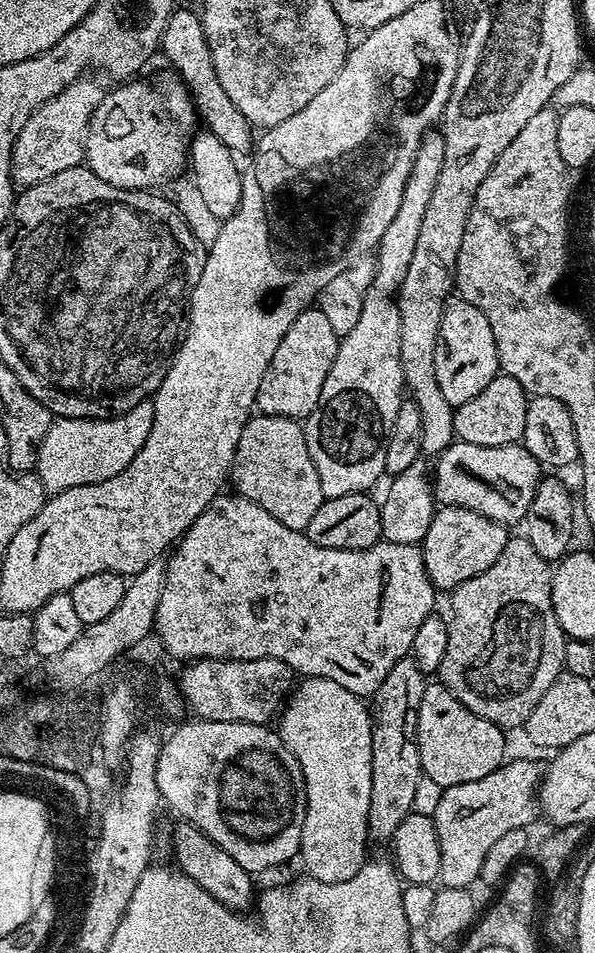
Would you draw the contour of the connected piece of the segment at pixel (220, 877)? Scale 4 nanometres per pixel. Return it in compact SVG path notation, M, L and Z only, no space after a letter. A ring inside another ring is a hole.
M180 822L177 825L172 832L172 856L176 859L175 867L184 872L186 878L198 882L198 886L202 890L206 890L206 894L210 894L210 898L222 902L222 906L232 909L233 912L243 913L247 909L244 907L248 903L249 907L254 900L254 892L252 896L253 873L238 866L238 862L234 862L234 858L230 858L230 854L226 854L226 850L222 850L222 846L218 846L218 842L214 842L206 834L202 834L202 830L198 830L198 826L187 822Z

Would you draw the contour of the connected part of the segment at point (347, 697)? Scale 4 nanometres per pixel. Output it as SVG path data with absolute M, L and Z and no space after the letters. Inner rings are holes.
M310 676L301 679L293 687L286 703L283 705L282 711L279 713L279 720L278 731L282 742L286 746L286 750L290 750L290 754L296 759L304 775L302 781L304 789L304 821L302 822L302 838L300 839L298 860L304 863L305 870L309 872L307 875L312 880L317 880L321 884L346 882L346 878L354 878L354 874L358 874L358 870L362 870L362 866L366 862L364 851L367 850L368 844L370 845L368 815L370 814L370 786L372 785L372 718L369 705L361 697L354 695L350 690L346 690L346 686L338 686L338 682L330 682L326 678Z

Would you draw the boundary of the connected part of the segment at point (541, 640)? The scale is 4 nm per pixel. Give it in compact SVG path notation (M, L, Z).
M513 535L506 542L506 546L502 546L502 554L498 554L498 558L494 558L494 566L482 570L482 574L478 574L451 589L450 596L452 596L452 616L447 617L446 654L442 657L442 666L438 673L439 683L444 684L446 690L450 690L450 694L454 694L454 698L458 698L458 702L462 702L462 706L466 706L466 710L478 714L478 718L486 718L486 722L494 722L498 727L505 730L511 730L511 728L523 729L526 718L530 718L534 706L538 706L538 701L542 699L542 694L546 694L546 690L550 690L554 678L558 678L560 673L564 671L564 641L566 637L562 626L558 626L558 618L554 614L554 606L552 605L552 568L549 561L544 560L534 550L534 546L530 546L527 535Z

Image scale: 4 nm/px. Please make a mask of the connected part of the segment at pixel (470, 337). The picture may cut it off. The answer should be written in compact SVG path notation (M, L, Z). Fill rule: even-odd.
M453 294L448 297L442 310L442 326L438 330L438 342L436 343L436 353L434 354L434 374L446 402L450 402L453 409L462 406L462 402L470 402L470 398L475 398L500 372L498 362L498 350L494 346L494 330L490 330L490 322L486 322L486 314L478 310L470 302L466 302L463 296Z

